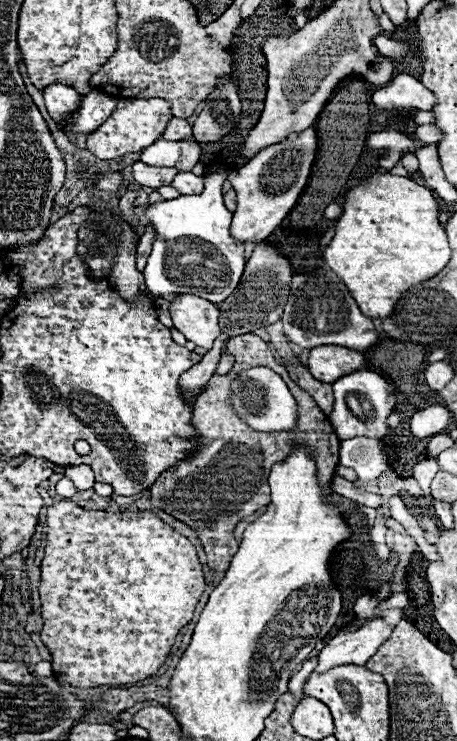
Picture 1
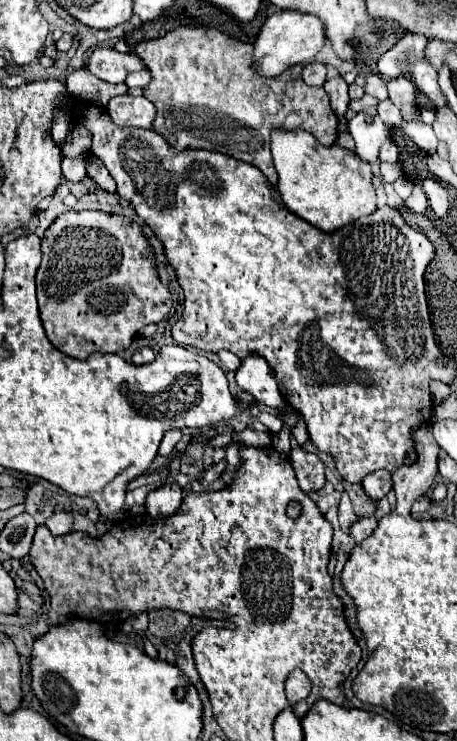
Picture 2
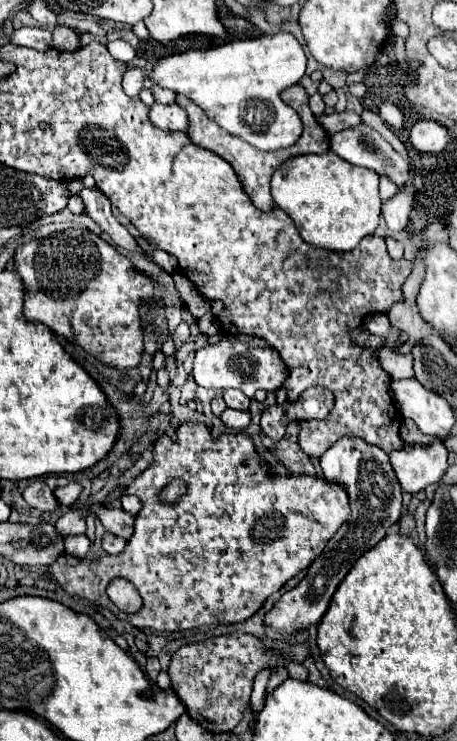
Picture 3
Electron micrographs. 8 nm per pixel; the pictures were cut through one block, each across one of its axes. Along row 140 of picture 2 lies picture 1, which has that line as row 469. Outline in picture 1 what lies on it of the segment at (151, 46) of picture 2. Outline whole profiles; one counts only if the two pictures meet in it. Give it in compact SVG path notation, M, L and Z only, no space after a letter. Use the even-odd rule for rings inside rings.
M242 334L228 342L228 350L236 356L234 368L224 376L214 376L208 382L208 388L196 398L194 402L194 416L192 426L196 426L200 434L200 442L196 454L176 466L170 466L162 472L156 484L150 488L150 498L156 508L172 514L176 520L188 524L192 530L198 532L198 538L206 550L208 566L216 572L226 572L230 566L232 556L238 552L238 542L234 540L234 526L260 510L262 506L270 504L270 488L268 488L268 472L276 462L286 460L290 456L296 442L306 436L310 456L318 464L320 486L324 494L330 494L330 480L338 466L338 448L340 440L328 420L328 416L316 406L312 396L304 392L296 382L290 380L286 368L276 362L268 344L256 334ZM266 366L272 368L282 376L288 384L292 396L298 404L298 424L292 432L256 432L246 426L244 420L232 408L230 384L232 380L248 368Z

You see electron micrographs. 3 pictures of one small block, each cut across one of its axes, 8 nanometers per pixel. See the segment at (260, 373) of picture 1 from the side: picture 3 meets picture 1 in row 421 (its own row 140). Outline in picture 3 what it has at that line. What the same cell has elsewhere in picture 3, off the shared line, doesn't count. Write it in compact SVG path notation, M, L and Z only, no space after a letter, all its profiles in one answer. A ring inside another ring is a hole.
M274 34L252 40L234 40L210 50L188 50L182 54L166 56L156 64L150 76L158 86L188 96L226 132L246 140L250 146L262 152L274 152L292 146L302 134L300 116L286 102L282 102L280 92L298 84L304 72L306 72L306 56L298 40L292 34Z

